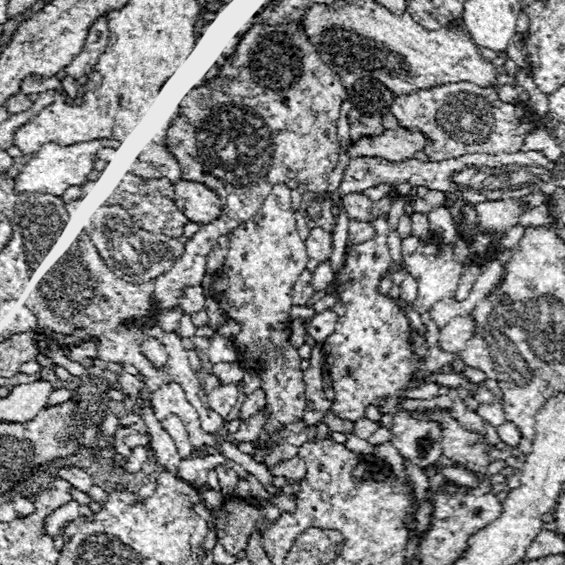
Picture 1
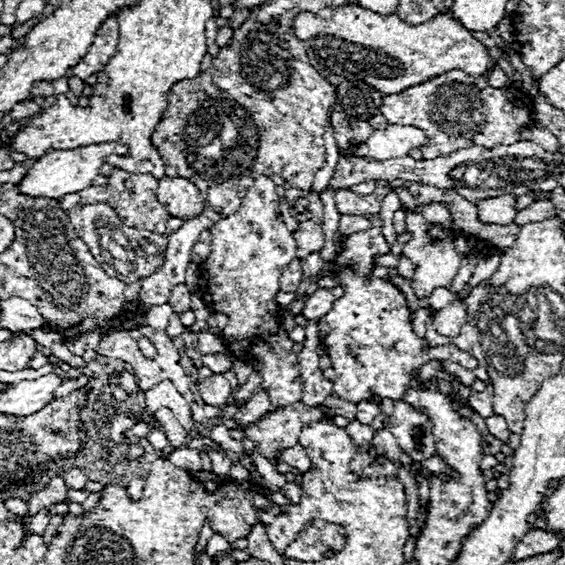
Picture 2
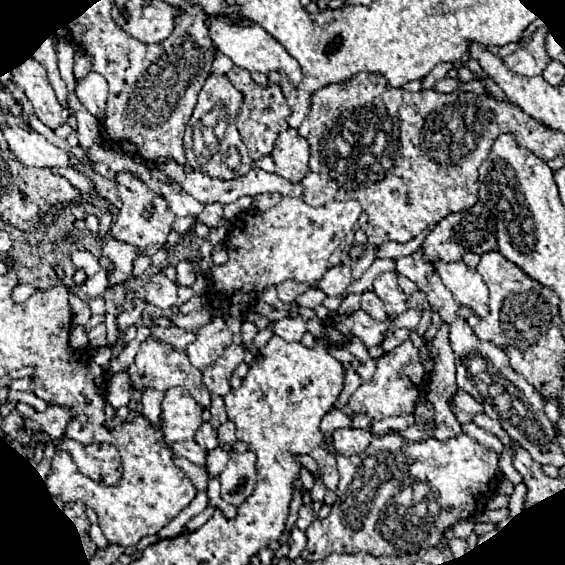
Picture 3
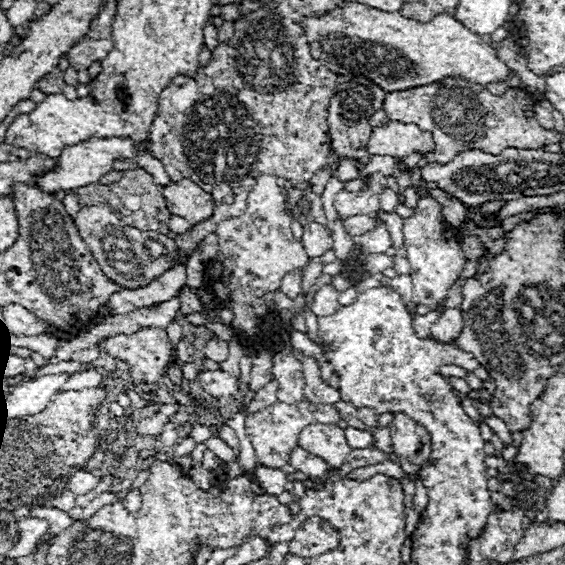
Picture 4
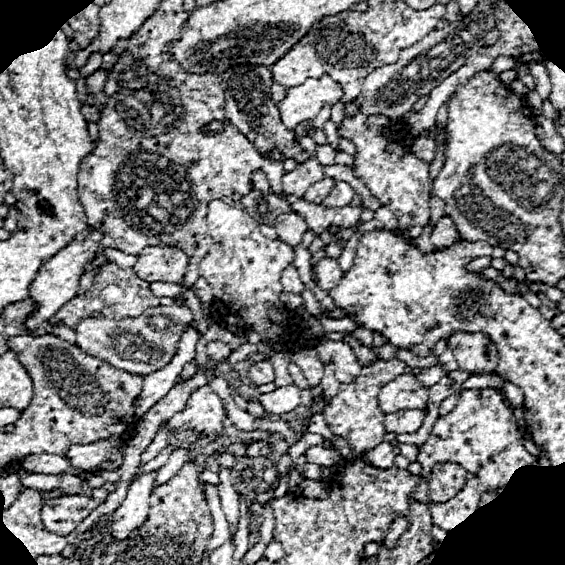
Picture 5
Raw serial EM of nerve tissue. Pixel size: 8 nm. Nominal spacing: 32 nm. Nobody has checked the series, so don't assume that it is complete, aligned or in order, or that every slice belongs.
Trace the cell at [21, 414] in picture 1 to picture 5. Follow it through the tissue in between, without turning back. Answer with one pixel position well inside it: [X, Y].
[128, 517]

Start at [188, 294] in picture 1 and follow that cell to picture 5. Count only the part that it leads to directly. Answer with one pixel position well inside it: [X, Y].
[216, 350]

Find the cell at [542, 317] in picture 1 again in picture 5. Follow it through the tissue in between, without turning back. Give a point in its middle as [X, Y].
[515, 202]

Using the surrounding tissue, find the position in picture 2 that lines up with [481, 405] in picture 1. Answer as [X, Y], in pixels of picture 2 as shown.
[472, 395]

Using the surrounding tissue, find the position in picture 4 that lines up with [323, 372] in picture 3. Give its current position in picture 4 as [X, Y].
[378, 304]

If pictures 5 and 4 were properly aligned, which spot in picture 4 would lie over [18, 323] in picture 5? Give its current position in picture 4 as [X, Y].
[37, 176]

